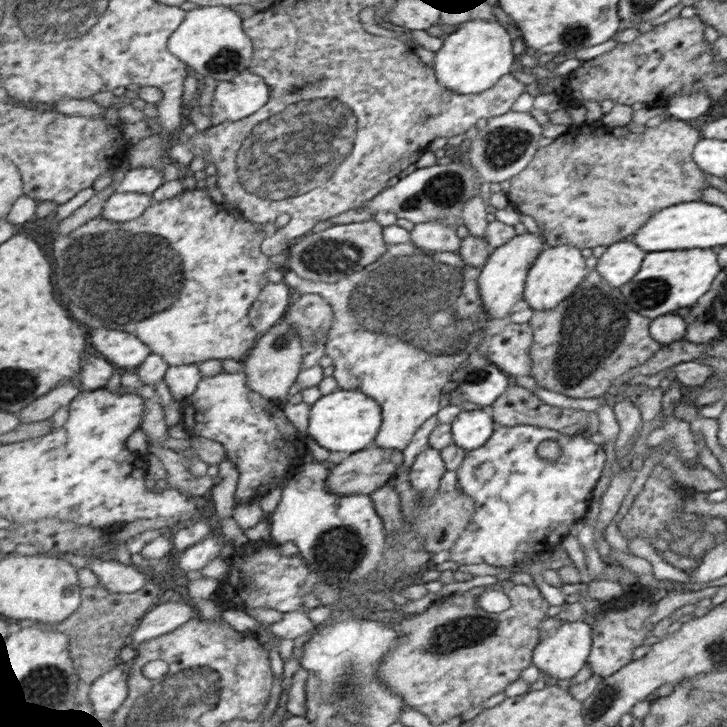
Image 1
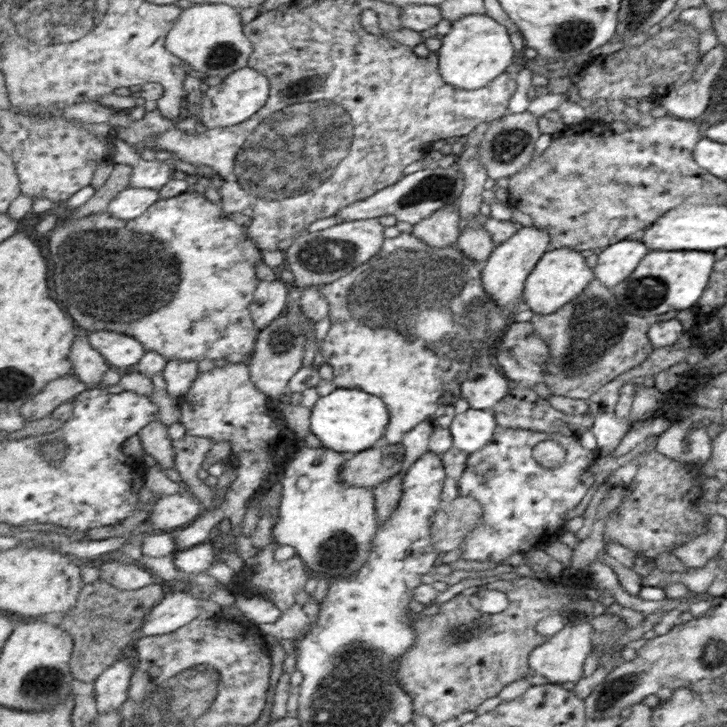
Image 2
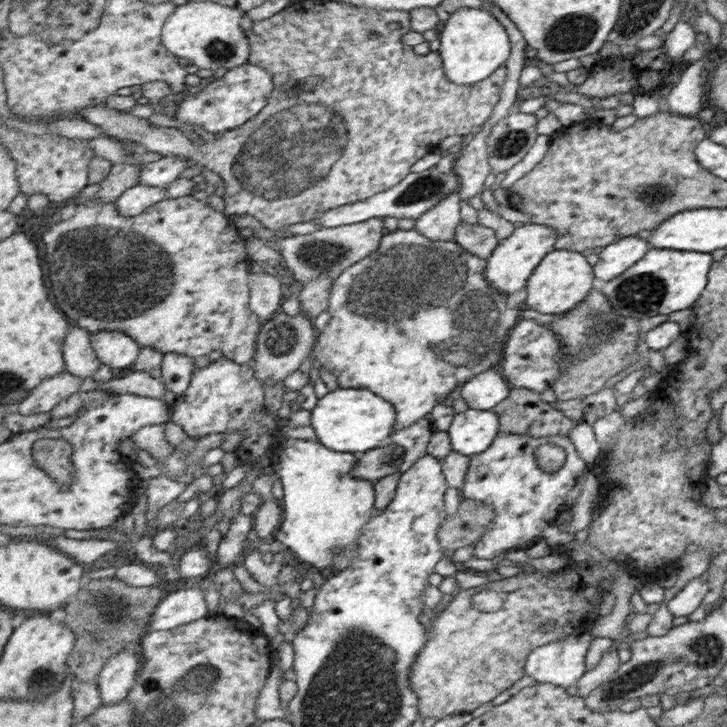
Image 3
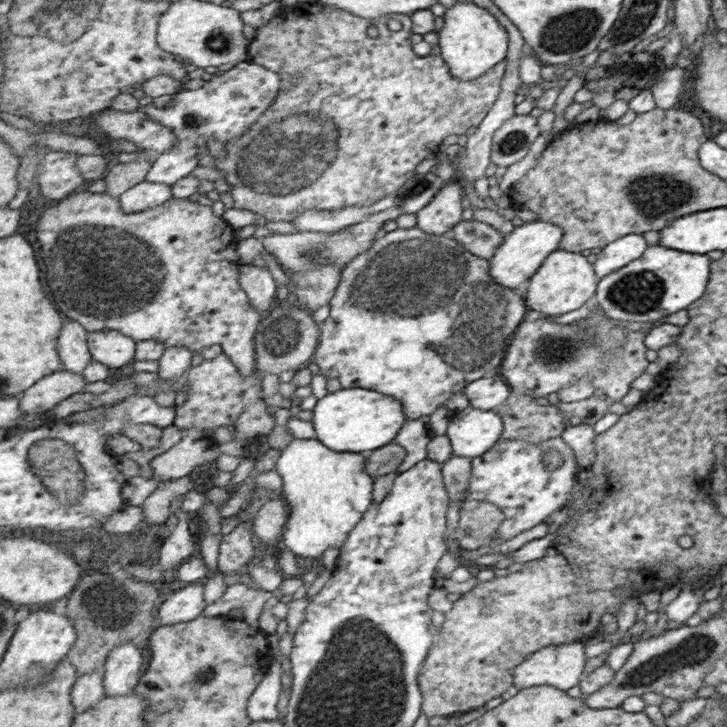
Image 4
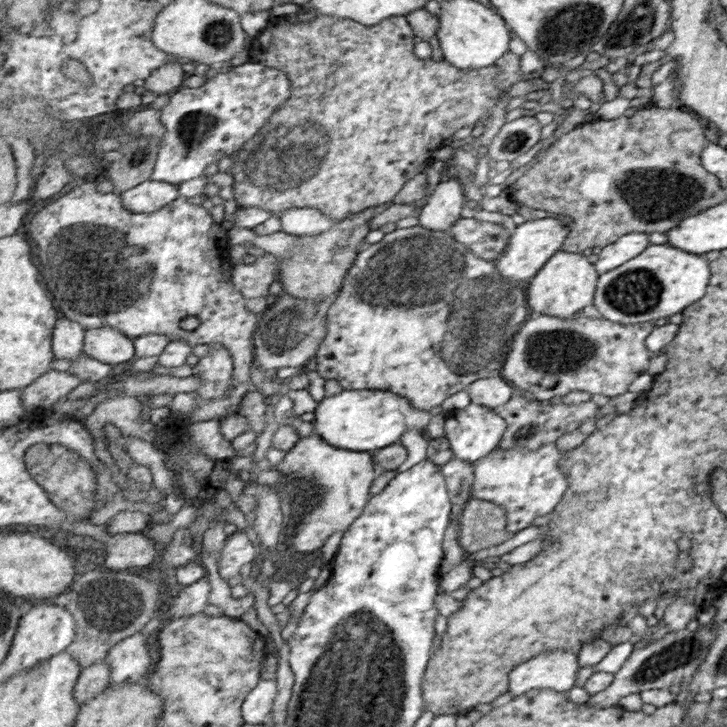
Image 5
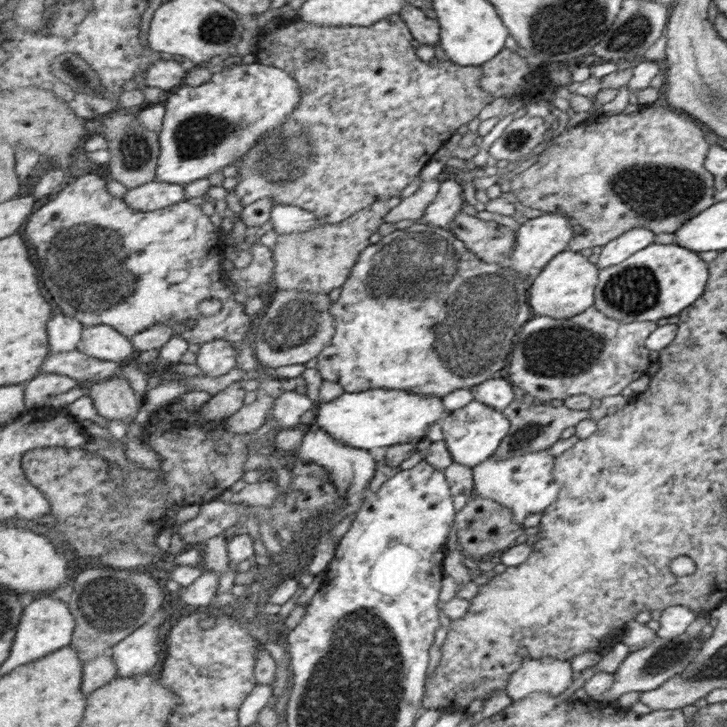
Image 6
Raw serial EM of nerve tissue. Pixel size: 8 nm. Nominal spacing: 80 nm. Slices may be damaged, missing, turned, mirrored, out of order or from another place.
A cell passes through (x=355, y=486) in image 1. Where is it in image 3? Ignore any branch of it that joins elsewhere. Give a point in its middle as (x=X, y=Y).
(x=375, y=465)

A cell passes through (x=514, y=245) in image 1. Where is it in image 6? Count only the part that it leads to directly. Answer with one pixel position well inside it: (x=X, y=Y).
(x=540, y=240)

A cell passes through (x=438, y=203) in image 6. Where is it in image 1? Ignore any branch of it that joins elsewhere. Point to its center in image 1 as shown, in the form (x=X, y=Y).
(x=437, y=236)

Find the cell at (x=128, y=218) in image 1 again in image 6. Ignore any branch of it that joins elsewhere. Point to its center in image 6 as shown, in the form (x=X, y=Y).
(x=154, y=196)

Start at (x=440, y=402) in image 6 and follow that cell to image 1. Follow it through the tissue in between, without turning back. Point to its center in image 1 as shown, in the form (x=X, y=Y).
(x=349, y=421)

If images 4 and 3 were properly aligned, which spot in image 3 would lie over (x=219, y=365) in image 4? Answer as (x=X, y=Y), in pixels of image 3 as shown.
(x=219, y=365)

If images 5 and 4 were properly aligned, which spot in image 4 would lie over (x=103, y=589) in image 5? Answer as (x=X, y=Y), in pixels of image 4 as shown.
(x=103, y=589)

